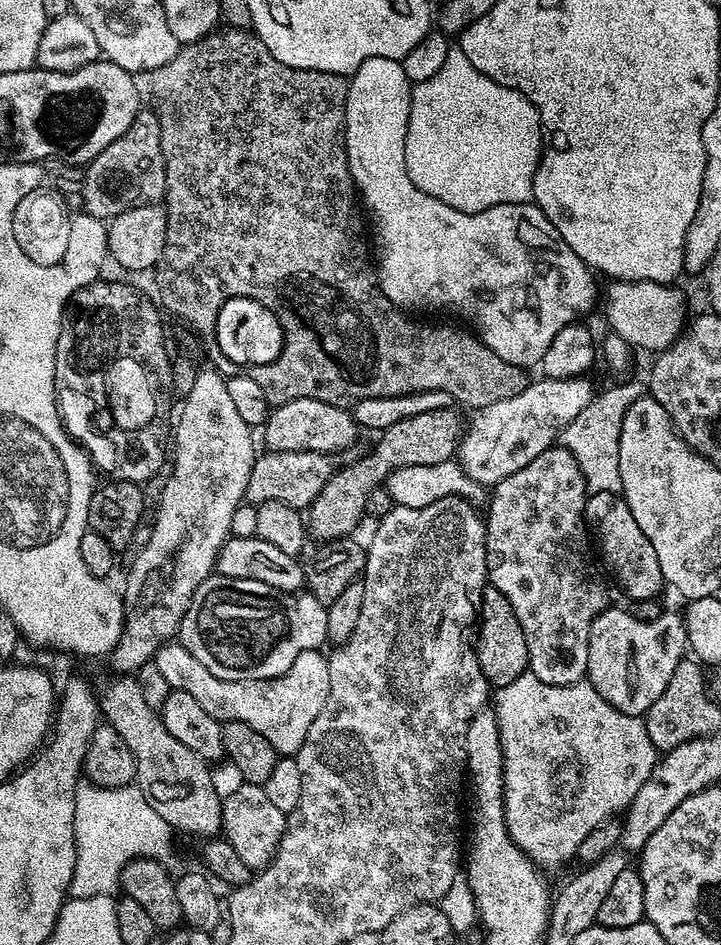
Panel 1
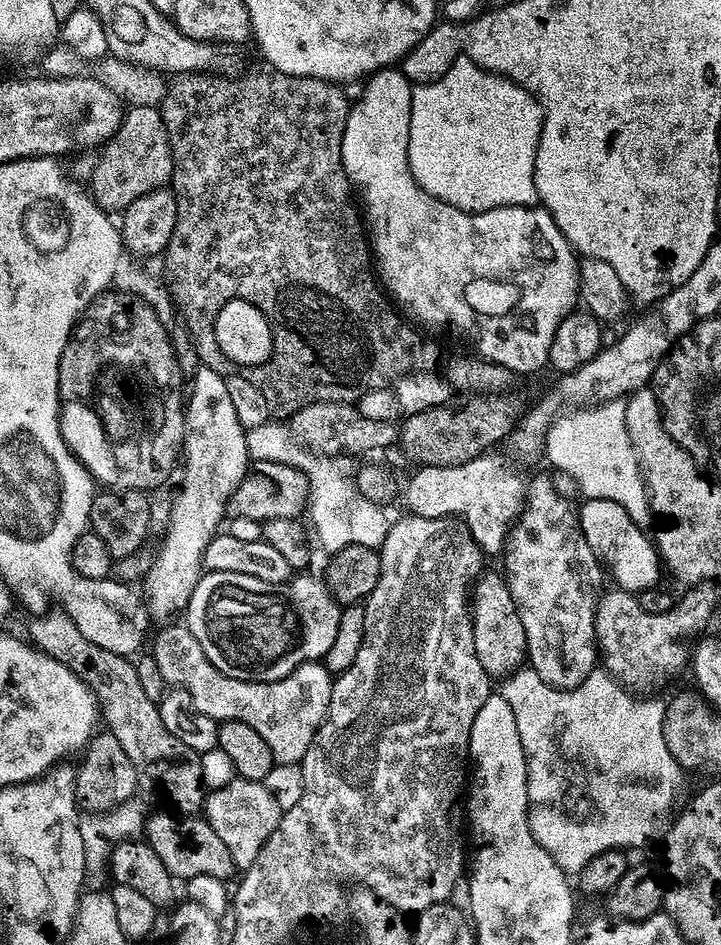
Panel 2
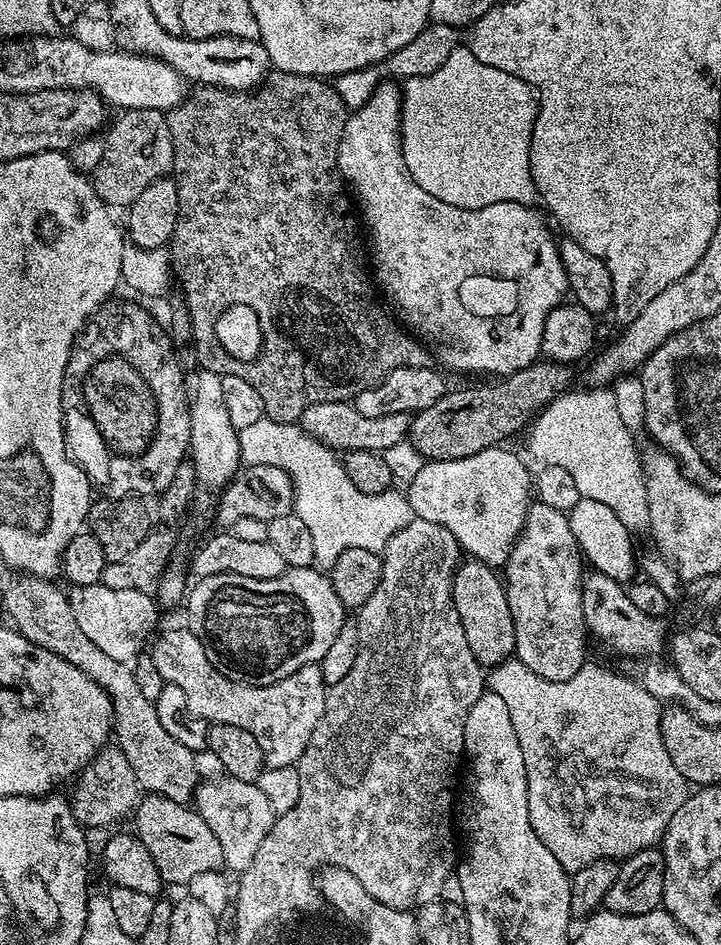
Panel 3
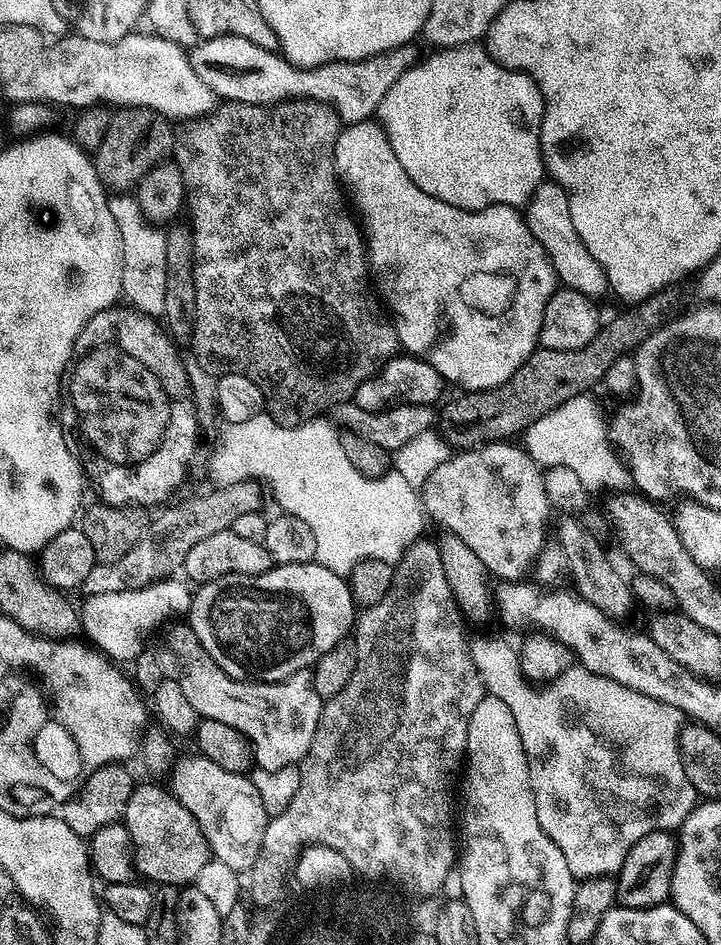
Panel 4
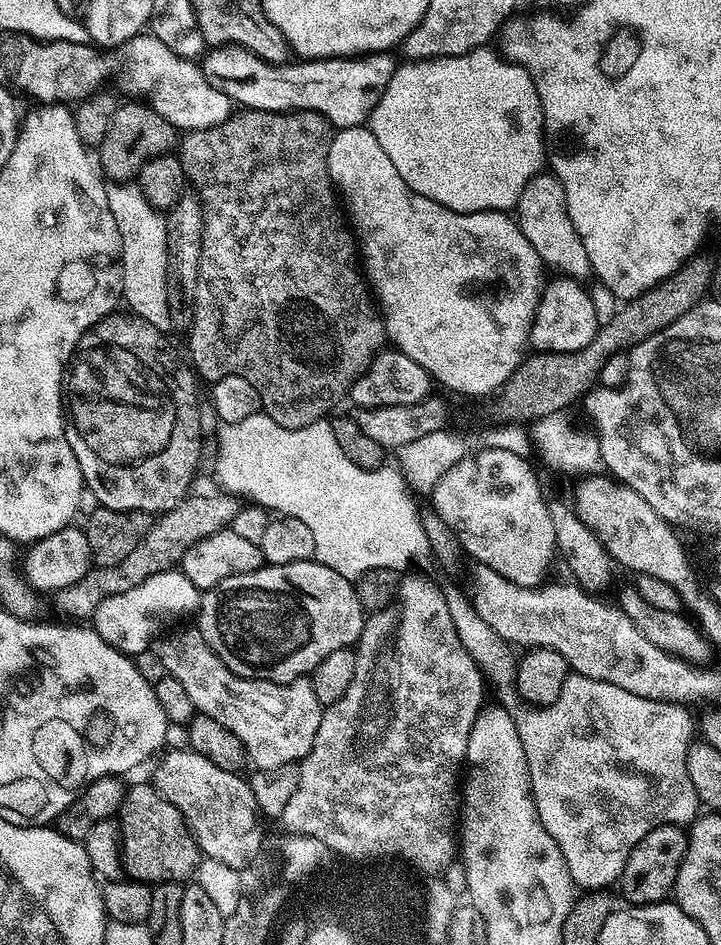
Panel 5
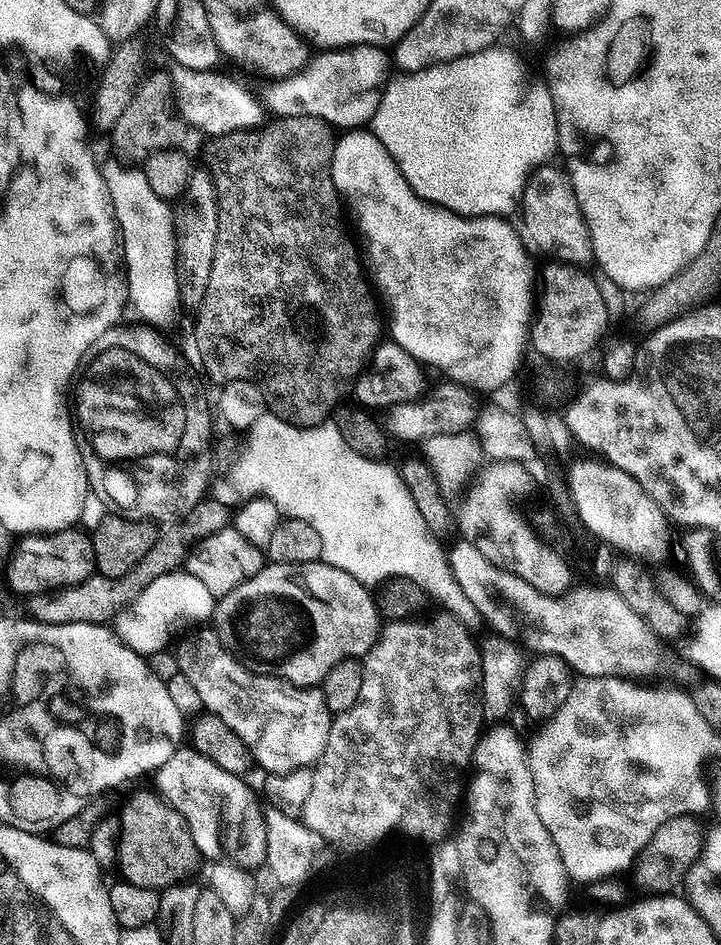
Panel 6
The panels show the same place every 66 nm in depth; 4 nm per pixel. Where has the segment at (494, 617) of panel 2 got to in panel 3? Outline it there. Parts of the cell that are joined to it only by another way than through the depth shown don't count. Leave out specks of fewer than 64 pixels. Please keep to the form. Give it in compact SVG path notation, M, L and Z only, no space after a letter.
M465 559L452 577L452 597L464 622L466 642L481 666L491 670L515 653L516 623L510 610L505 581L498 575L497 569L480 560Z

